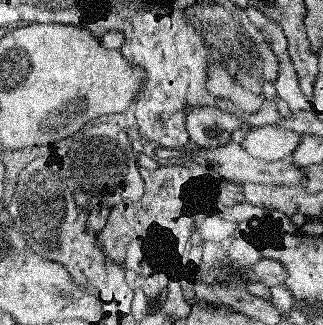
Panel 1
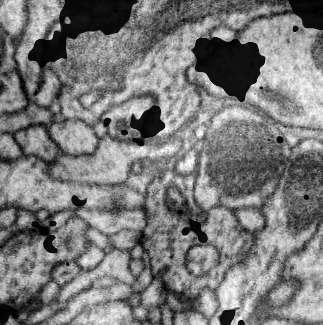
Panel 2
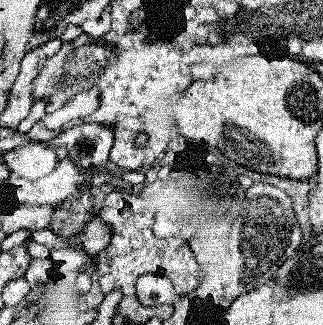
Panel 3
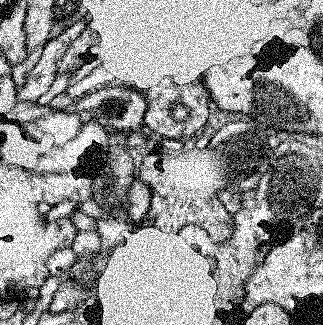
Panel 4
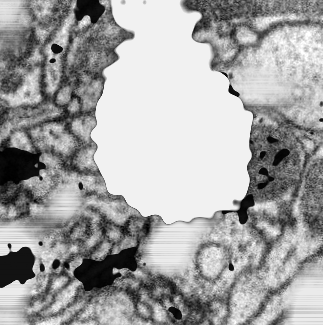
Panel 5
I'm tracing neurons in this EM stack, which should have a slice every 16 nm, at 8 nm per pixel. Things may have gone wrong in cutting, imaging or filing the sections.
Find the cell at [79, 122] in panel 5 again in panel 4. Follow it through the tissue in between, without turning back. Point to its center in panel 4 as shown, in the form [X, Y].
[56, 129]

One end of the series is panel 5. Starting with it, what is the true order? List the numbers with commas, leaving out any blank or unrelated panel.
5, 2, 1, 3, 4

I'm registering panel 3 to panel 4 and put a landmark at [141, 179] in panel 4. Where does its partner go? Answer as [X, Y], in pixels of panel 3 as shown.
[103, 216]

